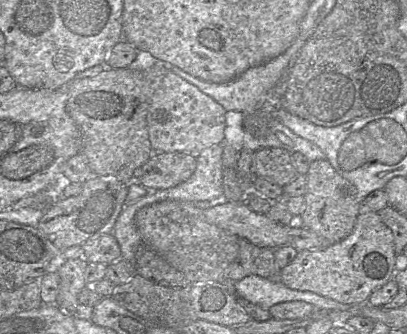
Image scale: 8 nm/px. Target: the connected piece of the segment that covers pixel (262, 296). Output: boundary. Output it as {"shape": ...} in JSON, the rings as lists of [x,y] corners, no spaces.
{"shape":[[[250,274],[235,282],[234,286],[237,297],[266,310],[281,302],[303,301],[313,305],[316,309],[337,311],[343,317],[359,315],[355,314],[355,310],[350,310],[350,304],[343,304],[309,291],[290,289],[278,279]]]}

